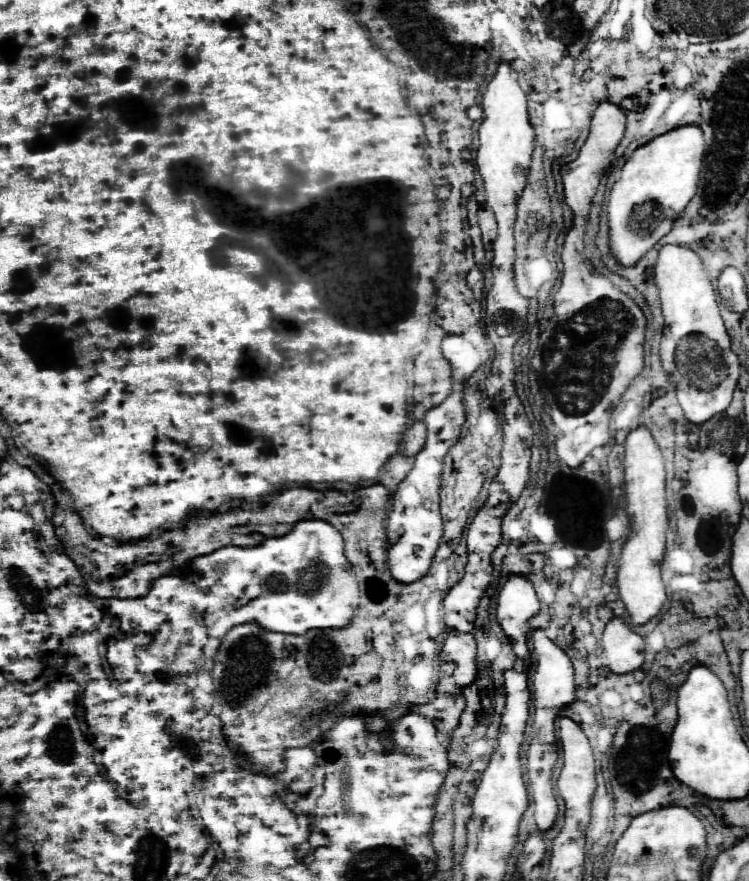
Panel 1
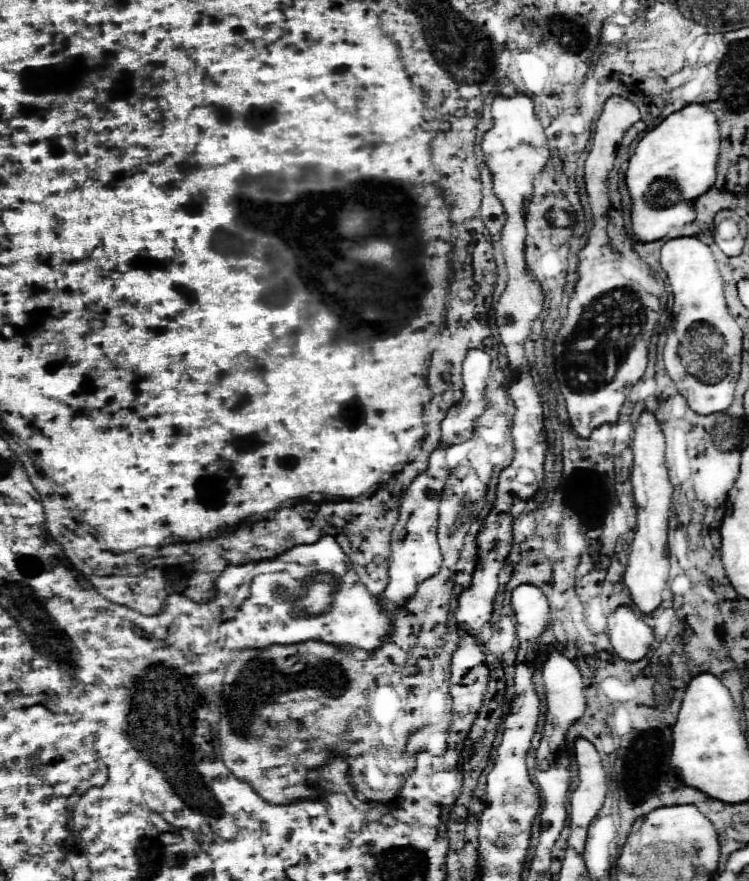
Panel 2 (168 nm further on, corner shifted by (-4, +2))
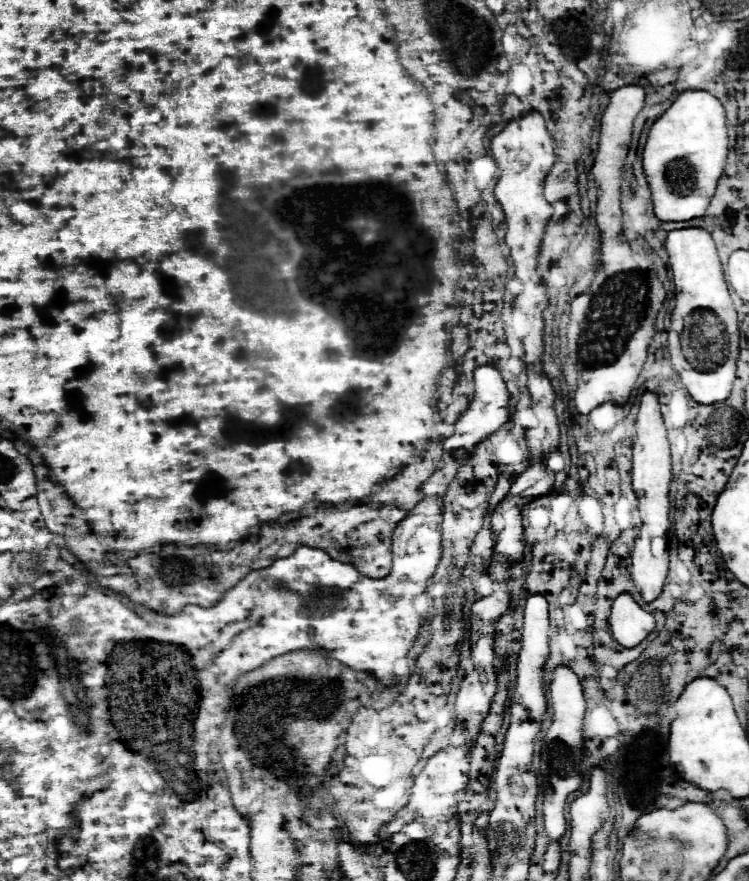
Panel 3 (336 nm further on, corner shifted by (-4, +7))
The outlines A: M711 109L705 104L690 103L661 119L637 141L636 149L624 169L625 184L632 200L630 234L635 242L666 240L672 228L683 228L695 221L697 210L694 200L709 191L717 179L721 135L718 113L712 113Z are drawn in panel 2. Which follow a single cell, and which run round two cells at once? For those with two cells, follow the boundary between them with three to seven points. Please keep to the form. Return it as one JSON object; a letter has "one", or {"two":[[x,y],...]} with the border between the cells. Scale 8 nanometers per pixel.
{"A":"one"}

